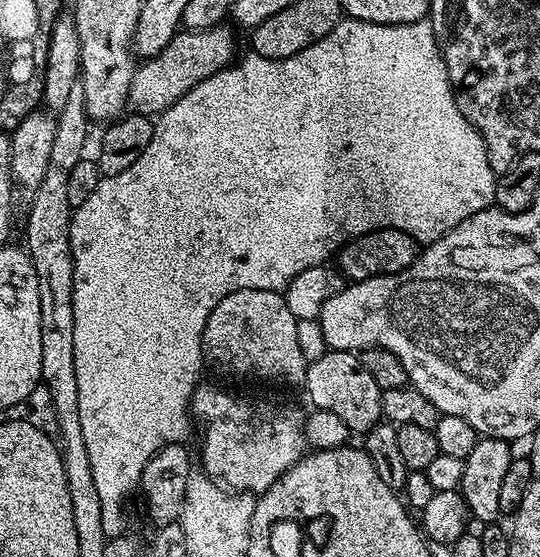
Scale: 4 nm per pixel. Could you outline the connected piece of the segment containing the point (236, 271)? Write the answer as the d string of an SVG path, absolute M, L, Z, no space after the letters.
M341 19L334 27L334 31L330 31L330 35L326 35L318 43L306 47L306 51L298 51L298 55L290 55L290 59L247 56L244 58L241 56L227 69L210 75L210 79L202 79L202 83L195 85L186 95L182 95L182 99L178 99L165 113L159 114L152 127L150 143L146 143L146 151L142 151L142 155L138 155L138 159L134 159L134 163L130 163L130 167L126 167L126 171L118 171L118 175L110 175L109 177L101 176L97 186L90 192L89 198L75 206L74 212L71 214L69 245L73 257L74 375L77 377L77 413L81 423L82 440L85 443L86 459L90 465L90 475L94 481L94 491L98 491L98 507L102 507L102 531L105 538L119 537L125 532L124 504L128 501L130 489L135 490L137 488L142 471L150 458L162 447L178 445L185 440L184 436L188 433L188 421L190 422L192 393L201 380L200 361L205 360L202 338L206 319L210 319L210 311L214 311L214 307L218 307L218 303L222 303L222 299L226 299L226 295L234 295L234 291L246 291L247 289L282 291L296 275L302 275L302 271L306 271L310 267L318 267L331 262L331 257L333 260L334 255L339 254L340 248L347 241L353 241L356 237L366 235L375 229L397 229L403 233L409 233L417 243L431 243L442 235L446 235L446 231L458 227L458 223L470 219L470 215L474 215L483 209L493 208L496 199L496 178L498 174L490 167L488 152L484 146L482 135L468 122L466 115L462 115L462 111L458 111L456 96L452 93L452 84L448 78L446 63L440 54L431 20L425 19L405 25L379 25L378 23Z

